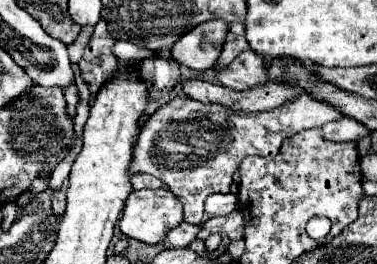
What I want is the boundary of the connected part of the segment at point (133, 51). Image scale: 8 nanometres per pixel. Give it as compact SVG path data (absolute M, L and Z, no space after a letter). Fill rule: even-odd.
M117 41L111 49L111 53L121 61L121 63L129 63L129 61L141 61L149 55L153 55L151 51L145 51L133 43L127 43L127 41Z

